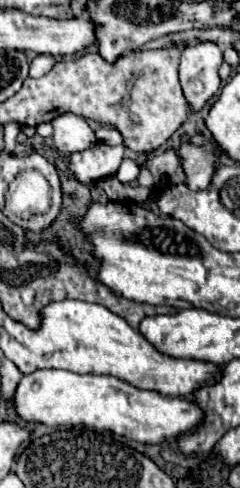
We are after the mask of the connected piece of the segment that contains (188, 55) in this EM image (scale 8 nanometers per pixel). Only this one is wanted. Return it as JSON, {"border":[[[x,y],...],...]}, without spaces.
{"border":[[[214,42],[188,46],[182,52],[180,84],[192,112],[200,112],[206,106],[206,102],[218,92],[220,64],[222,64],[222,50]]]}

